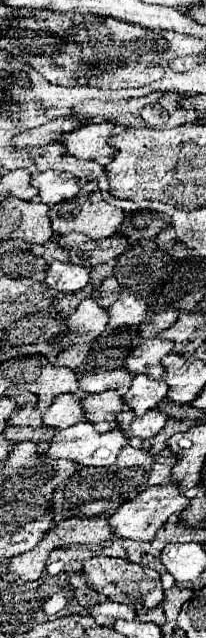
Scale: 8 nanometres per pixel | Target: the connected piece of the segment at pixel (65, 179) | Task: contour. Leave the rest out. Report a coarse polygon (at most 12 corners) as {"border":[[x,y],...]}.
{"border":[[44,171],[32,179],[42,203],[56,205],[76,197],[78,177]]}

